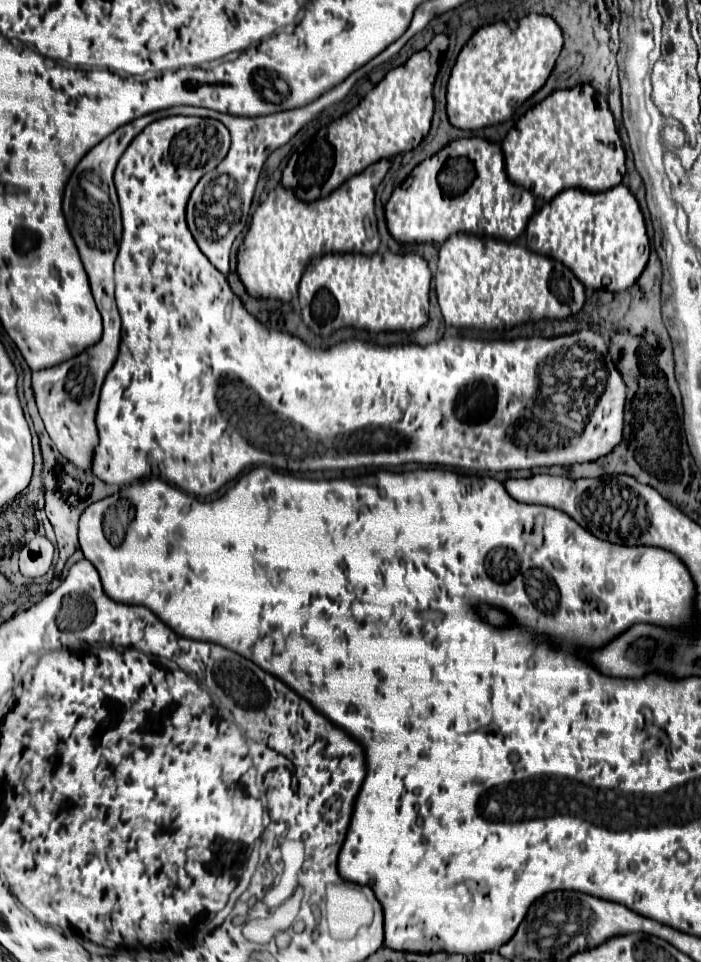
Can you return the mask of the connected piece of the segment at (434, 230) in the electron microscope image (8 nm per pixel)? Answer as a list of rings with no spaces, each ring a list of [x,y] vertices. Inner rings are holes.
[[[459,138],[441,148],[431,158],[423,160],[413,172],[399,184],[385,206],[387,228],[397,242],[433,242],[443,244],[449,236],[467,232],[475,236],[493,236],[507,242],[519,238],[525,230],[535,208],[535,198],[529,190],[511,184],[505,174],[505,158],[499,144],[483,138]],[[451,158],[467,158],[473,164],[473,182],[465,186],[461,194],[441,198],[441,184],[437,180],[441,168]]]

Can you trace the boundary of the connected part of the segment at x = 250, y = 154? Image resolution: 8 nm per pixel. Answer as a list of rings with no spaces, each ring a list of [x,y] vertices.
[[[365,68],[353,72],[341,84],[337,84],[335,88],[331,88],[329,92],[325,92],[323,96],[319,96],[317,100],[313,100],[307,106],[301,106],[301,108],[295,108],[295,110],[277,112],[277,114],[271,114],[271,116],[243,118],[243,116],[229,116],[229,114],[221,114],[221,112],[209,110],[209,118],[221,120],[229,128],[229,132],[231,132],[231,150],[225,156],[225,160],[217,166],[215,178],[213,178],[213,174],[205,174],[199,180],[199,184],[195,186],[193,194],[189,198],[189,204],[187,204],[187,224],[189,224],[189,230],[195,236],[201,252],[211,260],[211,264],[219,272],[229,274],[231,246],[233,246],[237,234],[241,234],[241,230],[247,224],[251,198],[253,198],[255,184],[257,184],[257,178],[259,178],[259,172],[263,168],[263,162],[265,162],[267,154],[271,154],[275,148],[287,144],[309,120],[313,120],[327,106],[337,104],[339,100],[343,100],[347,96],[347,92],[353,88],[353,84],[365,72],[367,72]]]

